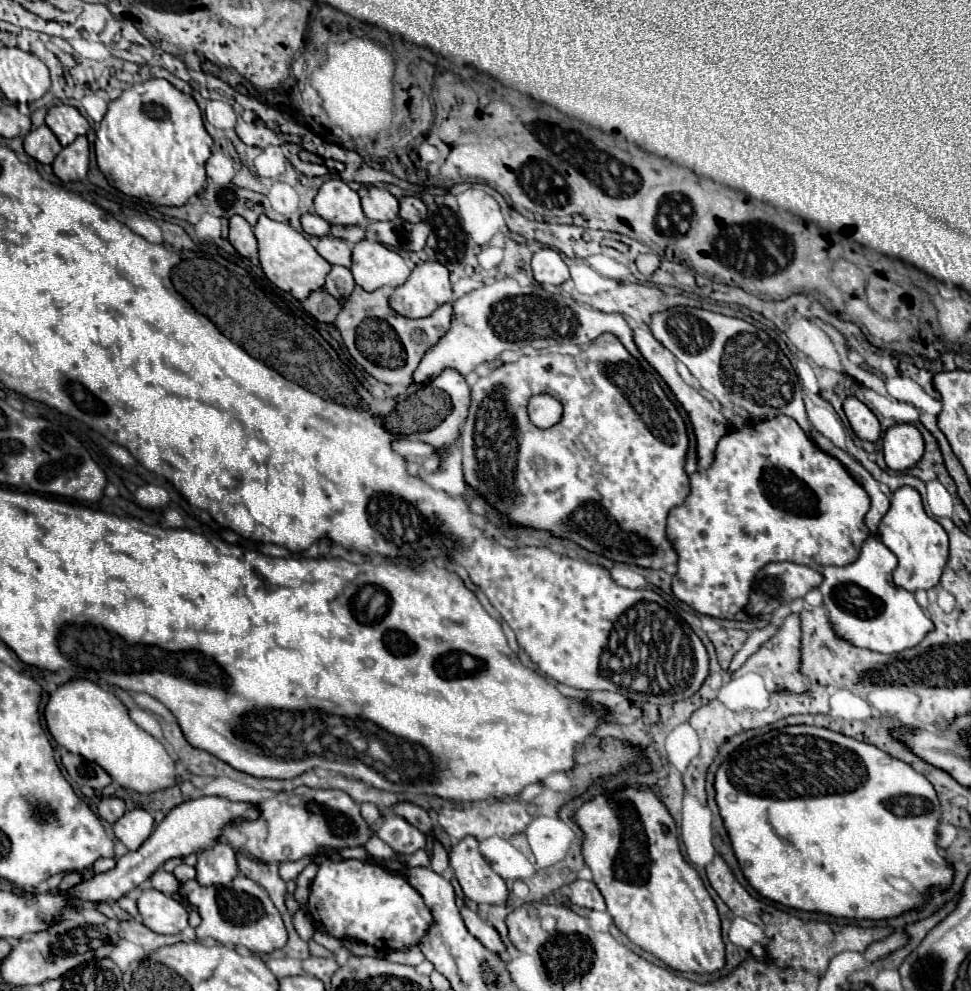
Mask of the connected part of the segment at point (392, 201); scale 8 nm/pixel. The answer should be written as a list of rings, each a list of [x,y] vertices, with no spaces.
[[[363,186],[359,190],[359,196],[367,218],[385,222],[399,216],[399,202],[389,190],[383,190],[377,186]]]

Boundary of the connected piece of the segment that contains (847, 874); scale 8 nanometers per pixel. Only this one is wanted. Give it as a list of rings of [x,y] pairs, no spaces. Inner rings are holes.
[[[785,726],[781,730],[771,730],[763,736],[751,738],[747,744],[731,752],[731,756],[719,766],[715,776],[715,790],[717,790],[717,806],[725,828],[729,832],[735,856],[747,876],[749,884],[765,898],[779,902],[789,908],[807,910],[807,912],[823,912],[837,918],[851,918],[851,920],[887,920],[897,918],[909,910],[921,910],[927,904],[927,894],[931,888],[947,890],[953,884],[953,866],[941,854],[937,846],[937,826],[941,820],[941,806],[933,784],[919,772],[915,772],[909,764],[877,750],[877,746],[869,746],[865,742],[857,742],[855,738],[843,736],[839,732],[815,726]],[[897,878],[905,878],[915,882],[913,894],[903,894],[897,890]]]

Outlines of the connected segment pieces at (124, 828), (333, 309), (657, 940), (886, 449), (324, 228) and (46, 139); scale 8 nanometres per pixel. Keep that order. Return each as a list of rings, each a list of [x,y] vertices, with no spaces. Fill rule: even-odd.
[[[135,808],[113,824],[113,832],[129,850],[137,850],[153,832],[153,816],[143,808]]]
[[[315,290],[303,300],[303,308],[319,322],[335,322],[341,312],[341,304],[327,290]]]
[[[627,788],[615,794],[601,794],[575,812],[575,822],[585,834],[583,856],[593,872],[593,882],[601,890],[607,912],[615,926],[641,950],[657,956],[669,968],[679,972],[713,974],[725,966],[725,942],[717,906],[709,896],[703,880],[681,856],[677,842],[677,826],[661,800],[651,790]]]
[[[895,424],[883,434],[883,454],[891,470],[901,472],[923,456],[923,436],[913,424]]]
[[[303,214],[301,216],[301,226],[303,226],[303,232],[307,232],[309,236],[327,236],[329,234],[329,224],[317,216],[317,214]]]
[[[45,124],[25,136],[25,152],[41,164],[51,164],[61,148],[63,146],[57,142],[57,136]]]

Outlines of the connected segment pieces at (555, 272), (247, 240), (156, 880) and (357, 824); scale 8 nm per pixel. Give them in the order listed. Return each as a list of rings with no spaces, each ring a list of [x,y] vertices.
[[[541,248],[533,254],[533,260],[531,260],[531,268],[533,268],[533,274],[535,274],[535,280],[539,284],[563,284],[565,280],[569,280],[569,268],[567,264],[563,262],[561,254],[551,250],[551,248]]]
[[[243,216],[229,218],[229,242],[241,256],[245,258],[257,256],[257,240],[255,240],[253,228]]]
[[[159,868],[157,872],[151,874],[151,886],[163,894],[177,894],[177,890],[179,890],[179,882],[175,880],[175,876],[165,872],[163,868]]]
[[[297,786],[295,790],[279,792],[273,798],[261,800],[255,806],[259,808],[257,820],[237,820],[229,826],[247,838],[245,850],[259,862],[281,864],[287,860],[299,860],[325,846],[363,846],[373,836],[373,830],[359,814],[359,804],[355,804],[343,790],[315,790],[309,786]]]

